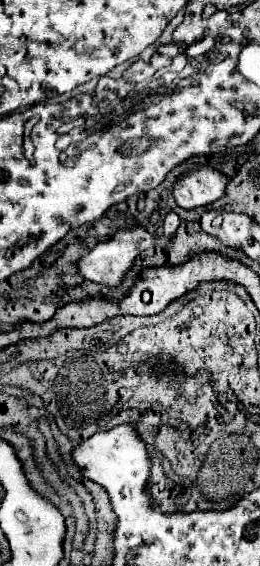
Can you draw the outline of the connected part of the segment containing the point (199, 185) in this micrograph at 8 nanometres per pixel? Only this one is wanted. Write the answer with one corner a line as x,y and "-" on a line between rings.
197,164
173,184
173,198
181,208
205,206
225,194
227,176
213,166

